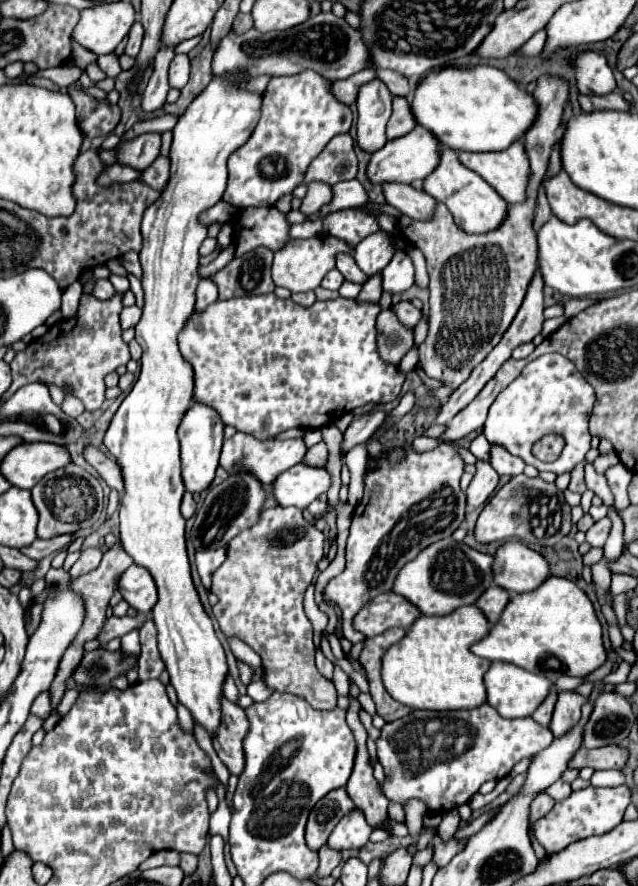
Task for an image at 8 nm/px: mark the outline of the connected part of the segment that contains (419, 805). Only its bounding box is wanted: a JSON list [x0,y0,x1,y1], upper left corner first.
[403,798,427,836]

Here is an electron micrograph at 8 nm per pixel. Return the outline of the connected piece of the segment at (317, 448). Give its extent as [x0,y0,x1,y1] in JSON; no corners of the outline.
[303,441,328,467]

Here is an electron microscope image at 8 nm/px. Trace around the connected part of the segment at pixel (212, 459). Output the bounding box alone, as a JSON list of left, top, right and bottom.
[179,400,225,492]

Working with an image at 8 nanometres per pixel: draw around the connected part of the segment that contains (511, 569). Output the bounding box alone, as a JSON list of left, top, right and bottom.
[493,540,551,594]

